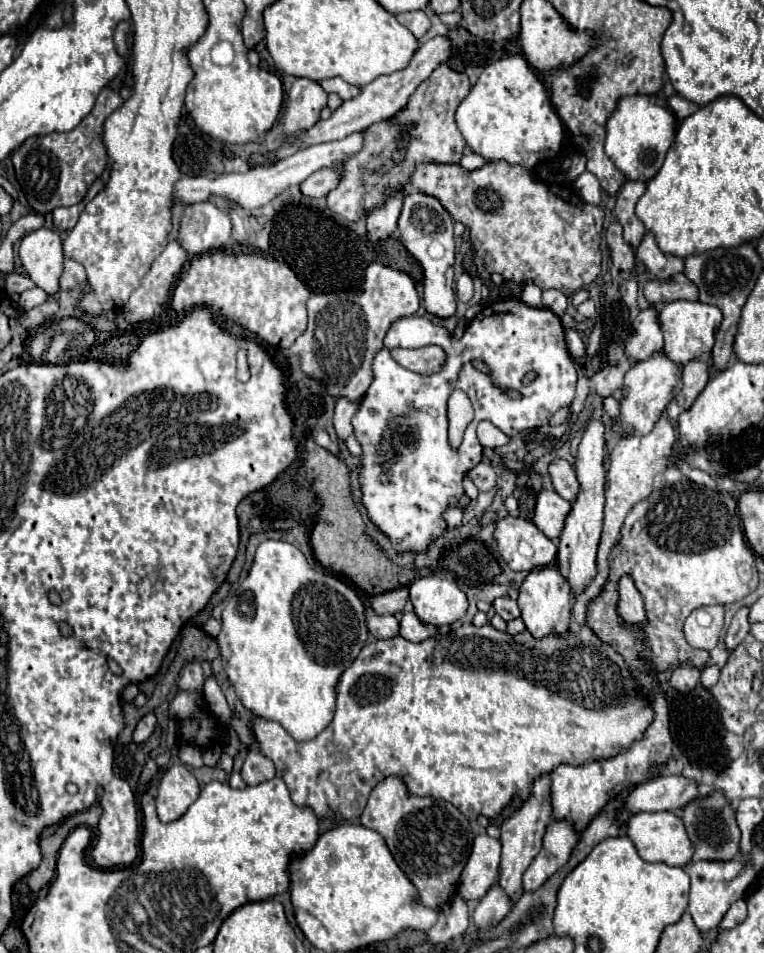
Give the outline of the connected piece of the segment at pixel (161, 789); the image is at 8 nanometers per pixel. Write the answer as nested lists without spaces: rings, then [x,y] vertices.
[[[182,763],[172,765],[164,773],[158,785],[158,795],[156,795],[158,819],[162,823],[180,819],[188,811],[188,807],[198,799],[198,795],[200,795],[200,785],[196,777]]]

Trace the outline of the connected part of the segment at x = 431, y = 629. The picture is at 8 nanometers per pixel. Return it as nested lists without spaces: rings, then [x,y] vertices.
[[[404,613],[400,619],[400,635],[412,643],[420,643],[435,636],[437,628],[433,625],[422,623],[414,613]]]

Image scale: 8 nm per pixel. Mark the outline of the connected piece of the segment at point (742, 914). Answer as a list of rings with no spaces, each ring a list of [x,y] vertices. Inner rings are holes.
[[[738,899],[736,903],[730,905],[730,909],[728,909],[728,913],[724,915],[718,931],[722,931],[722,929],[732,929],[732,927],[736,927],[738,923],[742,923],[744,919],[746,919],[746,901],[744,901],[744,899]]]

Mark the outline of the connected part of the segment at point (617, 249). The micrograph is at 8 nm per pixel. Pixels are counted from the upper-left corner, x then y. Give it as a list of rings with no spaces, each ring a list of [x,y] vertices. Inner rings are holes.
[[[618,221],[610,223],[610,227],[606,231],[606,241],[608,241],[608,247],[610,247],[612,265],[618,271],[632,271],[634,269],[632,259],[636,259],[634,257],[634,249],[624,243],[624,239],[622,239],[622,225]]]

